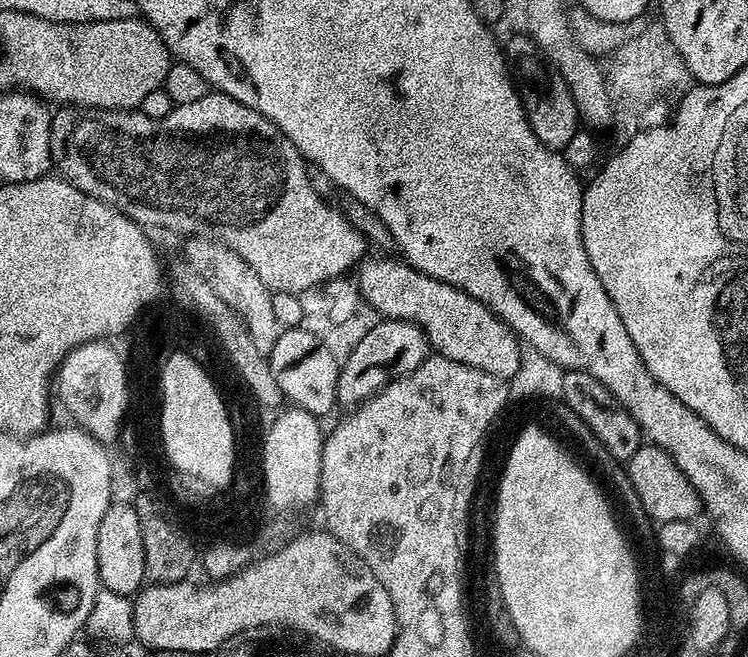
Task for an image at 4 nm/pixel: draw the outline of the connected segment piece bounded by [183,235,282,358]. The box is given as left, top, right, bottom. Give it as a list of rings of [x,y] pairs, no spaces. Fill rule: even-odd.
[[[191,236],[187,237],[183,243],[187,267],[196,272],[204,281],[209,282],[210,288],[236,311],[247,326],[258,354],[266,358],[270,357],[280,337],[282,326],[277,320],[277,315],[274,314],[273,293],[262,282],[262,278],[247,265],[244,258],[239,257],[234,250],[215,237]]]

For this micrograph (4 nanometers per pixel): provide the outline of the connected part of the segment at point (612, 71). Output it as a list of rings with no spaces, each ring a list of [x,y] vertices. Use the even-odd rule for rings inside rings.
[[[650,26],[644,34],[613,52],[608,62],[606,79],[612,99],[614,128],[624,138],[669,123],[674,97],[687,92],[693,83],[686,62],[682,62],[674,42],[670,42],[668,31],[662,26]]]

